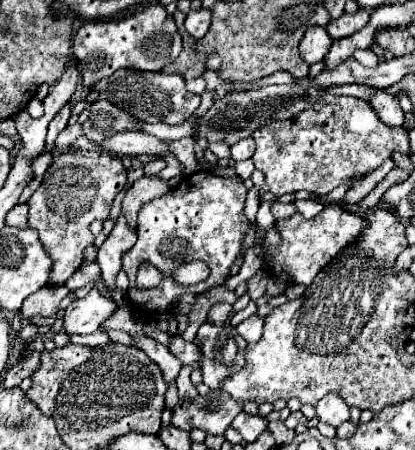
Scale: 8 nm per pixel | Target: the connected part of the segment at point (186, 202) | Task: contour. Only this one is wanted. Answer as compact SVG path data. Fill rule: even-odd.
M196 172L186 176L174 190L166 196L152 200L148 206L140 208L138 214L138 242L124 252L122 270L130 278L128 300L130 304L144 312L148 318L162 310L170 310L182 294L200 294L212 286L220 286L228 276L236 258L242 254L242 242L250 230L248 218L244 216L246 186L242 180L214 176L210 172ZM204 260L210 268L210 276L198 284L184 286L174 280L174 270L186 262ZM142 262L150 262L164 272L162 282L152 290L138 290L134 286L136 270Z

